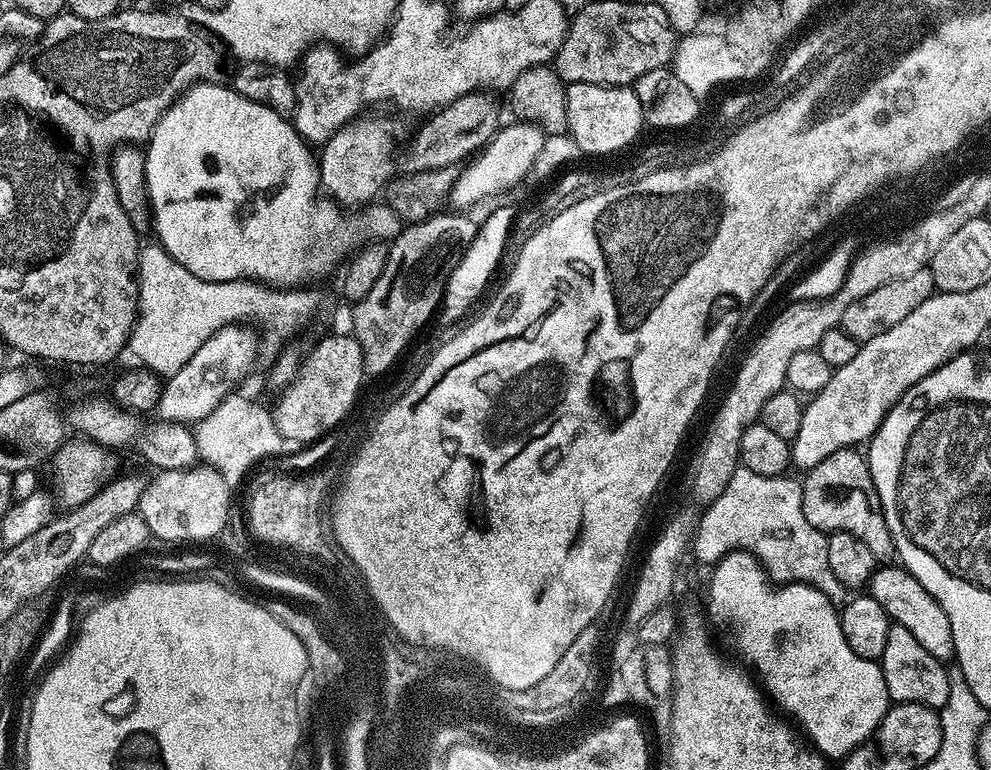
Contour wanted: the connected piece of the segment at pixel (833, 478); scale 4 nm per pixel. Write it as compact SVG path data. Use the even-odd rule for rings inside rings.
M855 447L838 450L830 454L830 458L822 458L818 466L807 469L805 476L808 477L802 480L802 514L806 514L810 526L825 534L845 532L854 534L854 538L862 538L878 562L888 562L896 556L896 543L886 526L884 507L880 505L880 495L874 486L874 478L870 478L863 451Z

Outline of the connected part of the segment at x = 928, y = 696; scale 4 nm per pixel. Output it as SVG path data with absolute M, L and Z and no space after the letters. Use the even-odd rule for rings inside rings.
M893 623L889 627L886 650L878 663L884 669L889 701L897 704L921 704L939 710L954 695L950 690L948 668L938 658L934 658L930 650L925 650L922 642L918 642L918 638L914 638L906 626Z

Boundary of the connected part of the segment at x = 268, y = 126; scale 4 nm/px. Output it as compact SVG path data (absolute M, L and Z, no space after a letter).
M201 82L193 85L177 103L168 107L147 141L144 161L146 162L148 200L152 203L155 239L160 247L165 248L178 263L186 266L190 274L203 280L214 282L255 280L277 290L292 290L297 286L308 286L311 285L308 284L311 280L320 280L323 276L330 275L336 267L337 271L357 248L367 244L369 240L390 242L400 233L402 227L400 215L387 202L369 202L359 210L345 210L335 200L321 194L320 166L317 157L308 141L296 131L295 123L291 119L274 114L274 110L258 102L250 102L250 98L242 98L242 94L238 94L224 82Z

